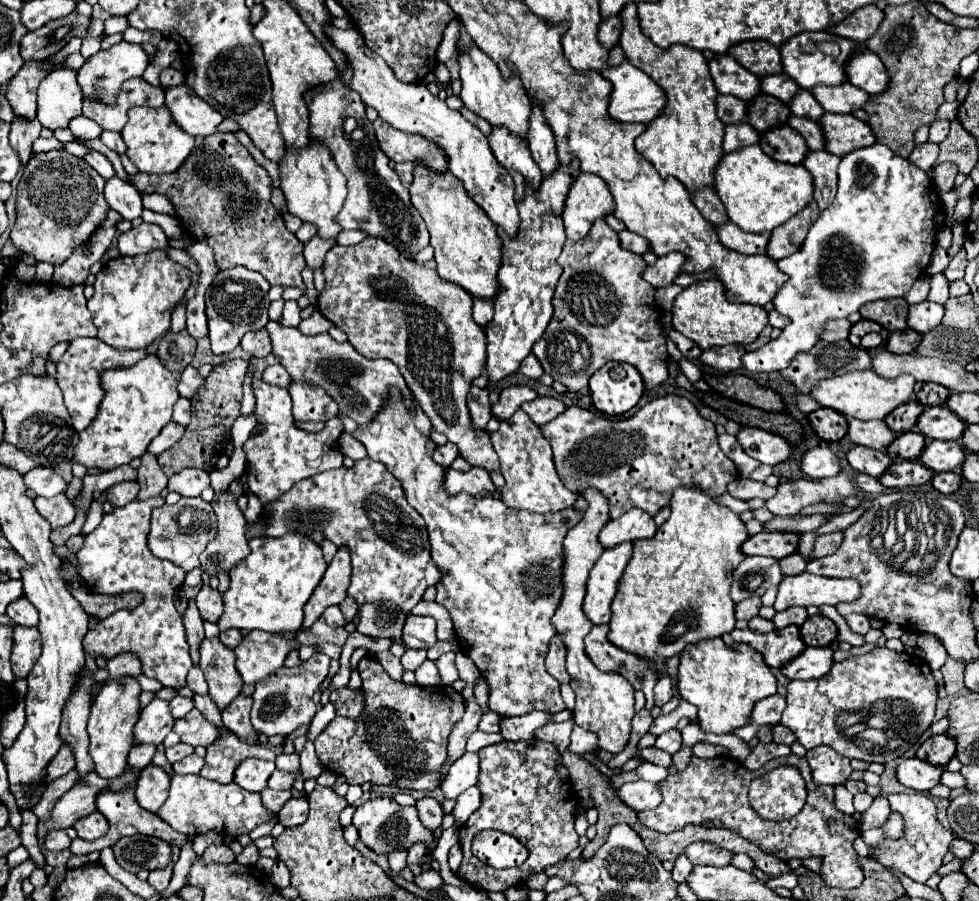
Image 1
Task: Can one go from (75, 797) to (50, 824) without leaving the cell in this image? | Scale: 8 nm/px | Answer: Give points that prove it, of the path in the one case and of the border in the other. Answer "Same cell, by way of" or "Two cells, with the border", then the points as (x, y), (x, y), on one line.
Same cell, by way of (64, 813)

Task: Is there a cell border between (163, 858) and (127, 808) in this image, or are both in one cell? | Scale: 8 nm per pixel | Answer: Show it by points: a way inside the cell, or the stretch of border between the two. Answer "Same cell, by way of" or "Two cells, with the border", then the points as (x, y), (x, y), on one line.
Two cells, with the border (112, 847), (120, 838), (134, 834), (153, 836), (169, 843)

